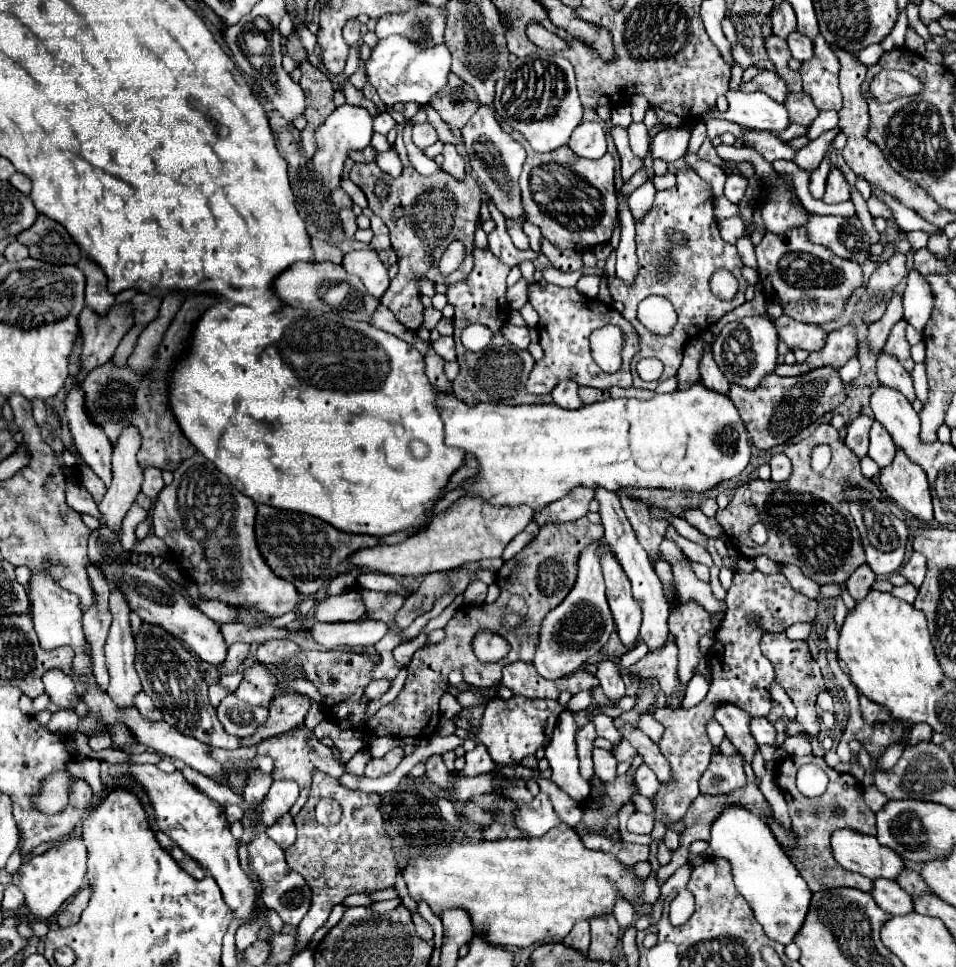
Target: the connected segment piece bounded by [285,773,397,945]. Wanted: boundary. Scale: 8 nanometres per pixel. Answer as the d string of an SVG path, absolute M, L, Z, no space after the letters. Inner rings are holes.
M315 773L311 795L305 807L295 817L297 841L285 849L287 863L293 871L301 873L311 887L311 909L297 927L299 943L305 945L313 933L325 925L331 909L337 903L343 903L345 897L363 891L379 891L395 885L397 861L391 851L391 841L385 835L383 815L381 815L381 797L375 793L351 791L339 785L337 779ZM331 797L341 807L341 819L337 825L321 827L315 825L315 805L319 799Z

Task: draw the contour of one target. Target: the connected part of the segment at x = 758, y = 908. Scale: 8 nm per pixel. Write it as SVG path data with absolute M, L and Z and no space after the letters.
M737 805L727 807L711 827L707 853L727 857L731 861L735 887L753 909L753 915L763 925L767 937L775 939L781 945L793 943L809 911L811 891L795 865L785 855L783 847L777 843L767 823L747 809L741 809Z

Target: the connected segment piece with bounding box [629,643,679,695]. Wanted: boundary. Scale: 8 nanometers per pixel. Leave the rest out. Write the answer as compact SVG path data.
M667 643L667 647L655 651L655 653L647 653L643 659L639 659L635 665L631 665L629 675L635 679L657 677L663 693L671 695L671 691L675 691L675 687L679 687L677 662L678 647L676 643Z

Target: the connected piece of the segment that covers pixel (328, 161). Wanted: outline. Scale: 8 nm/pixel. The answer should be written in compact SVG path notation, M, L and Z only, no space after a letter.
M349 103L337 107L327 117L327 121L319 127L319 131L317 131L317 153L313 157L313 167L323 177L325 185L331 191L335 187L339 187L339 183L341 183L341 173L343 173L343 163L347 159L347 153L365 149L371 141L371 135L373 135L373 117L371 117L371 113L363 107L349 105Z

